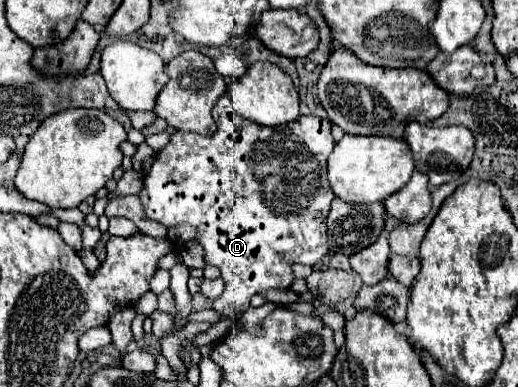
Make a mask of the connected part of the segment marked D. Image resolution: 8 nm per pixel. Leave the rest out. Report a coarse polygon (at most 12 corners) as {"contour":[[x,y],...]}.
{"contour":[[332,122],[176,132],[144,218],[194,226],[220,320],[326,252]]}

